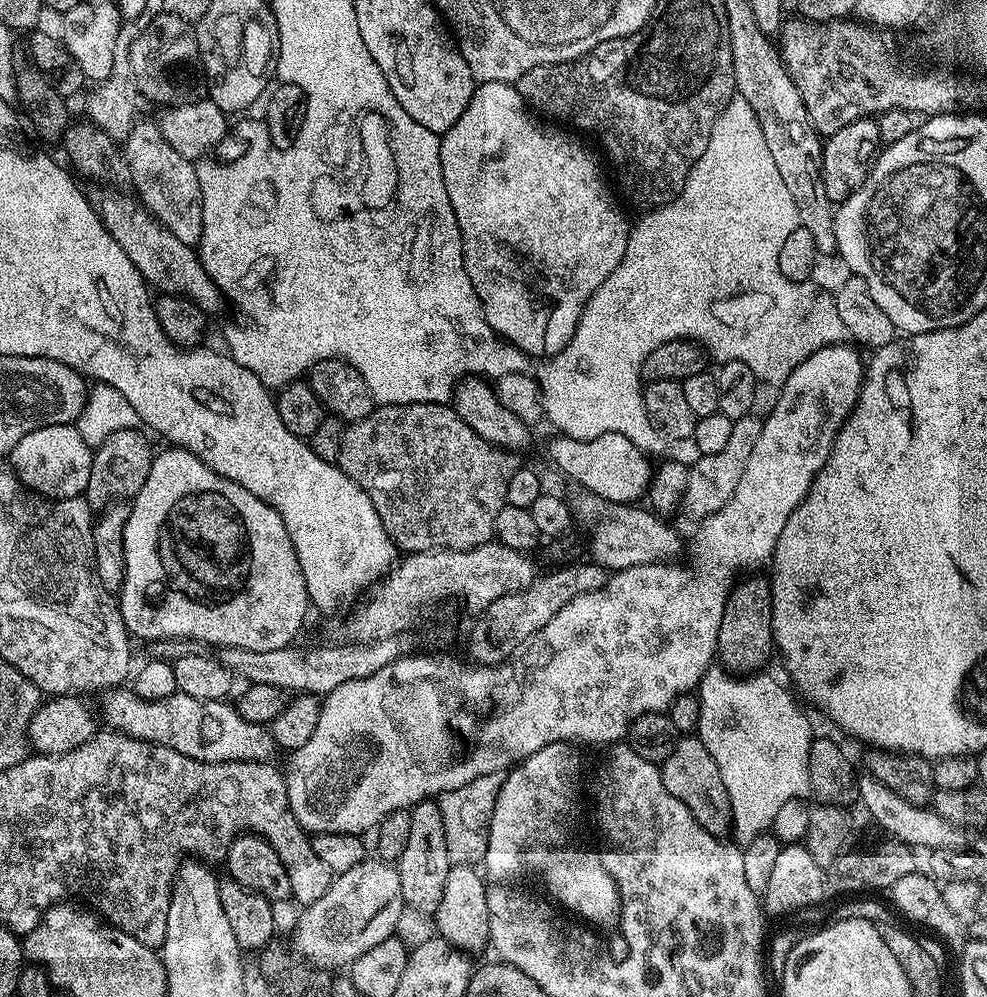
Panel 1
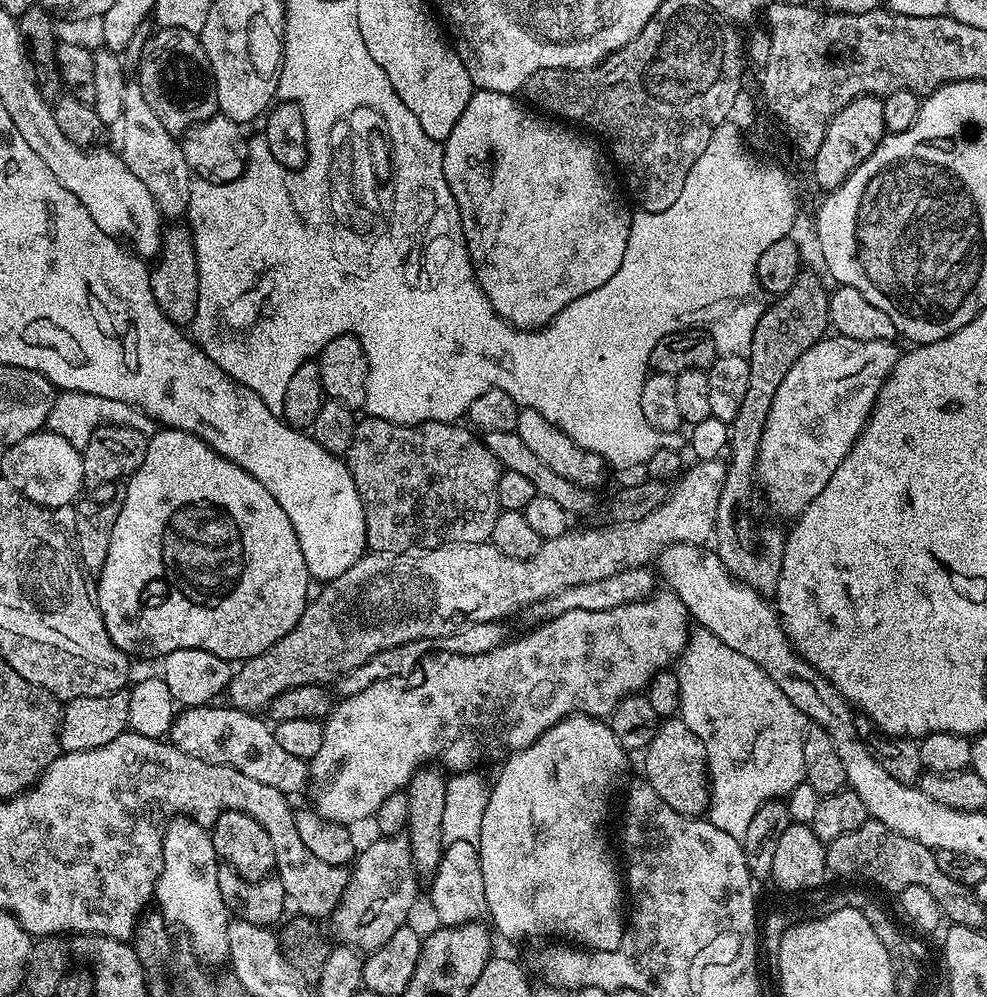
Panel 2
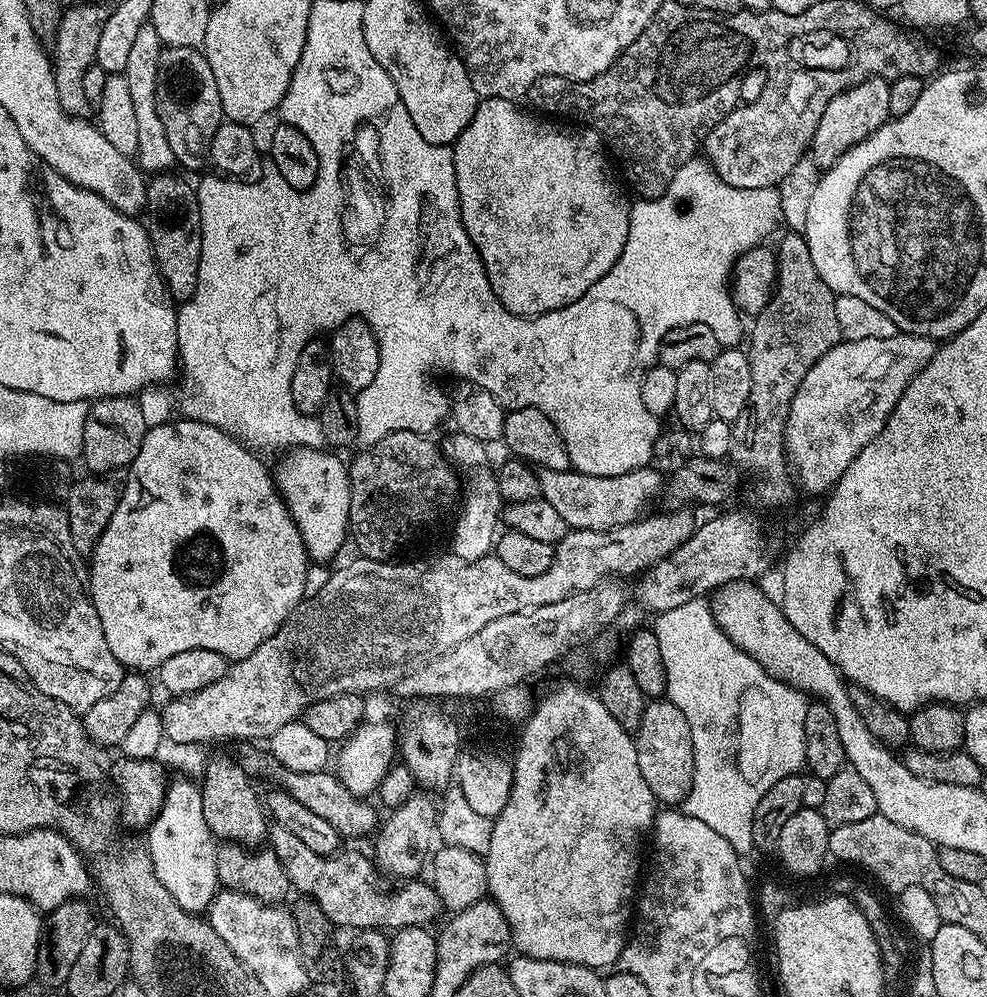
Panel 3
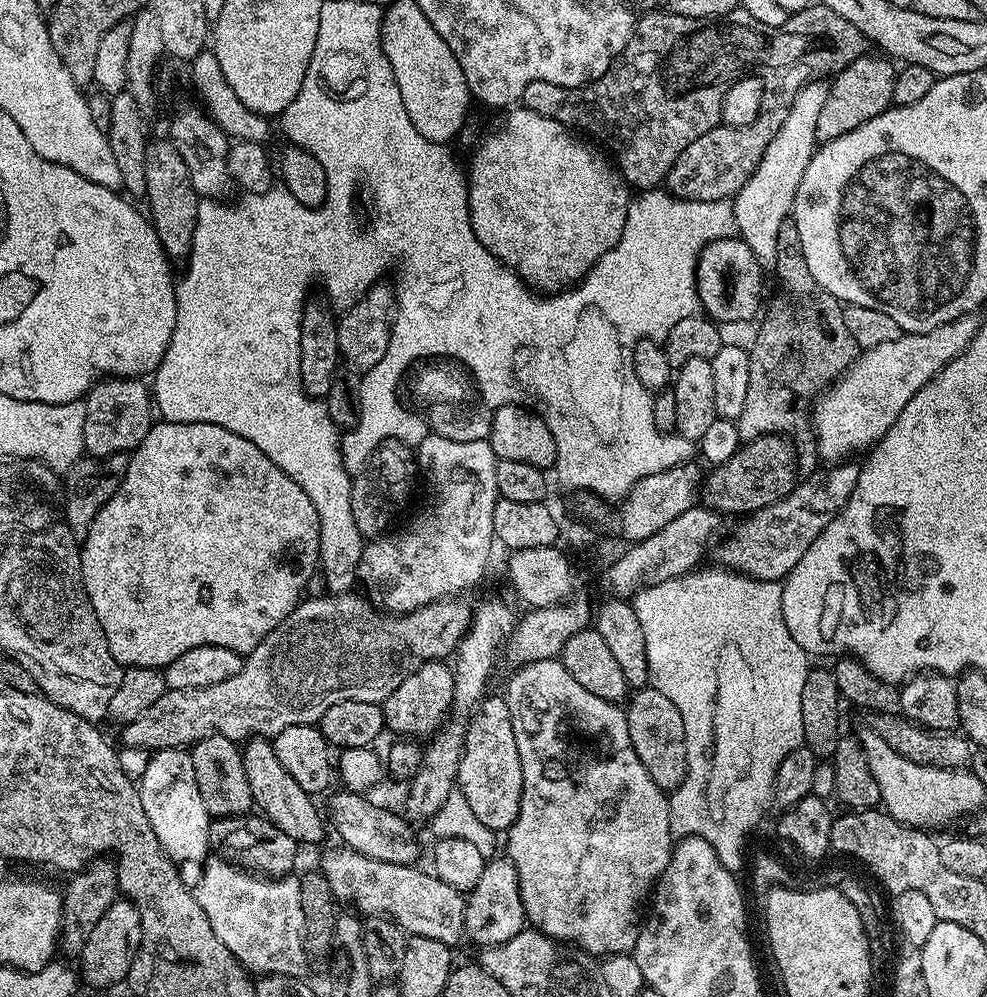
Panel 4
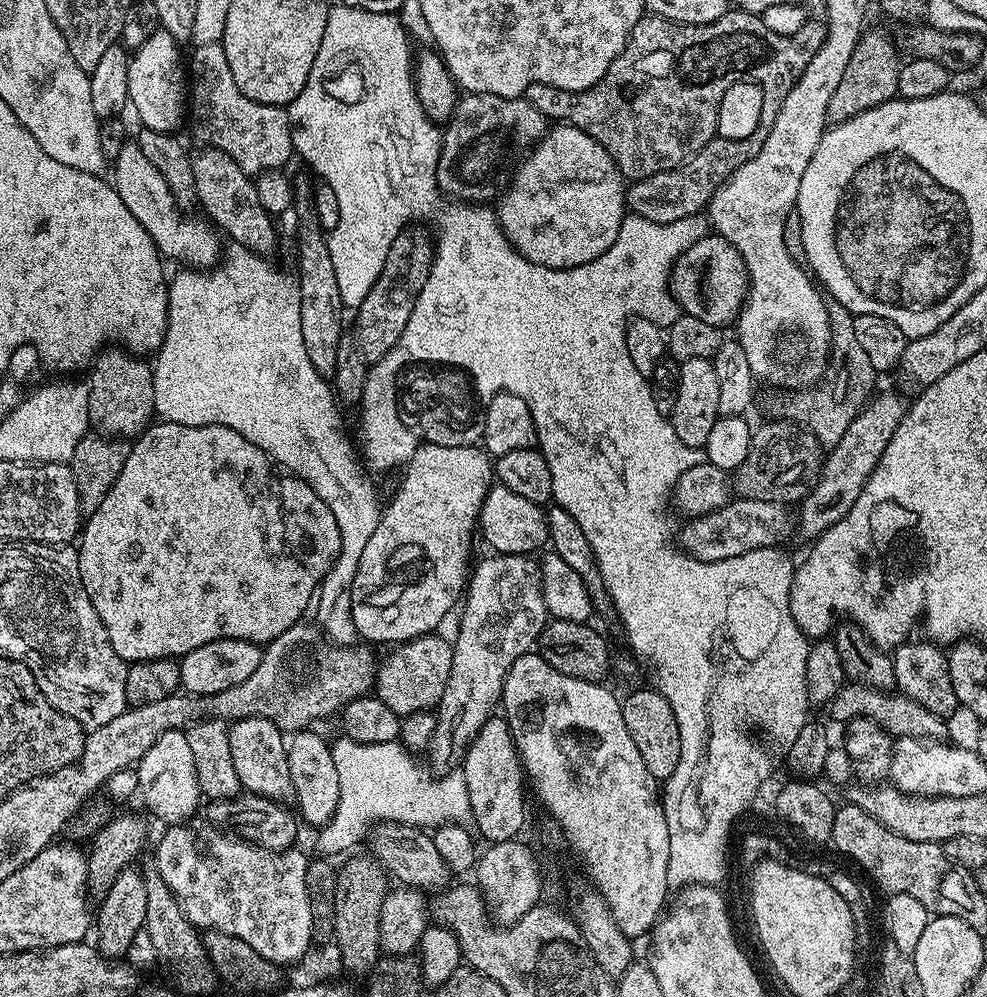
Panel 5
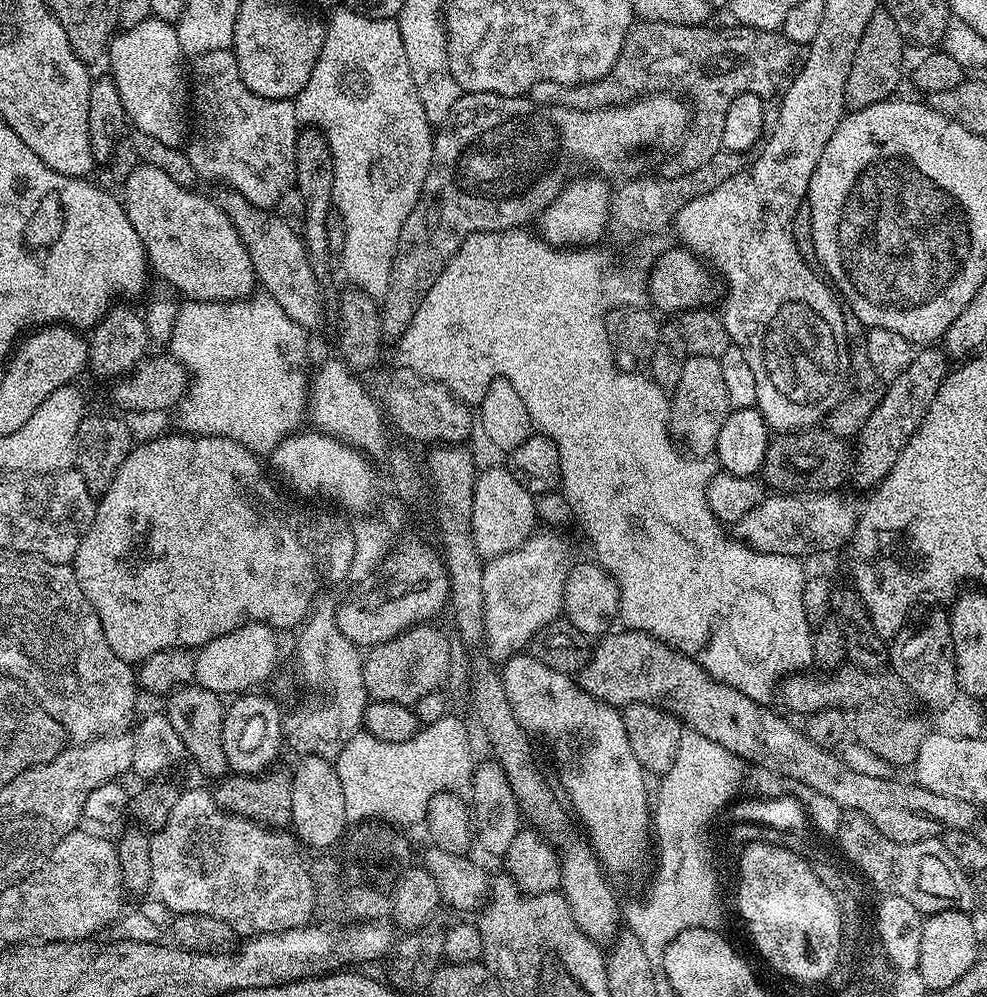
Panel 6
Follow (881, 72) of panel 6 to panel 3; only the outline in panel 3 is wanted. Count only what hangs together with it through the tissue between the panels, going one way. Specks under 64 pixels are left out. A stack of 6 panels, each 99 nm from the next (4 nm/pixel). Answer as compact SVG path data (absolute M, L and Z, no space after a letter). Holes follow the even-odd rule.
M881 76L870 78L866 82L858 82L842 94L830 98L826 102L826 110L822 110L822 118L818 118L818 126L814 130L814 138L810 149L810 160L819 170L832 168L858 142L870 138L874 130L888 123L890 119L890 83Z

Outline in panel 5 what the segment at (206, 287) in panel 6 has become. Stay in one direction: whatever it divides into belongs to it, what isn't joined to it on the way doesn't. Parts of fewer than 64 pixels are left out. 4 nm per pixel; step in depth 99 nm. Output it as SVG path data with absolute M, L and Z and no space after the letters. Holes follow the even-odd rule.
M130 138L124 142L112 168L114 168L113 188L130 214L134 215L134 218L141 222L142 228L150 234L151 240L165 259L172 258L198 270L206 270L219 263L222 254L221 237L215 227L203 217L182 216L183 211L176 203L165 176L154 166L150 158L143 154L135 139Z

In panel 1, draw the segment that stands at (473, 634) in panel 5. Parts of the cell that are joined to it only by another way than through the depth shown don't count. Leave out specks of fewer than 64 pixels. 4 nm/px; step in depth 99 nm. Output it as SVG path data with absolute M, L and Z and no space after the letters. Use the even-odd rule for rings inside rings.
M366 858L362 862L358 862L358 866L353 866L351 870L339 873L326 890L326 894L322 894L322 898L318 898L318 902L307 905L301 912L304 913L297 918L296 929L292 932L293 941L291 940L291 943L294 945L295 951L307 960L313 969L347 969L355 960L362 958L362 954L366 954L366 950L378 946L378 942L390 938L397 931L396 927L399 926L404 912L406 913L399 867L387 860Z

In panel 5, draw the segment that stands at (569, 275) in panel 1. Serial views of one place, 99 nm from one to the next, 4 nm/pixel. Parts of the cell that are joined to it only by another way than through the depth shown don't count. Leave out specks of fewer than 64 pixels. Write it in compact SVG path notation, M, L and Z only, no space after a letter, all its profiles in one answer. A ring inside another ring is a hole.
M556 124L525 156L528 157L521 162L520 169L511 173L510 183L494 208L500 229L513 248L530 262L551 268L582 266L606 254L614 246L626 215L626 181L612 155L590 134L569 124Z

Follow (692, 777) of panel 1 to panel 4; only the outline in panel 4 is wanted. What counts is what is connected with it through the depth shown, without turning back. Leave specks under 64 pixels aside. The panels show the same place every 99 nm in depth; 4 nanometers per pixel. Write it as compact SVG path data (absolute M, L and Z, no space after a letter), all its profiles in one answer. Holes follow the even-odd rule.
M645 686L631 693L626 704L626 715L630 742L634 742L634 754L638 754L638 762L646 766L646 774L654 778L659 788L675 790L688 773L686 726L682 726L682 714L678 714L678 706L674 706L674 702L670 702L662 690Z

